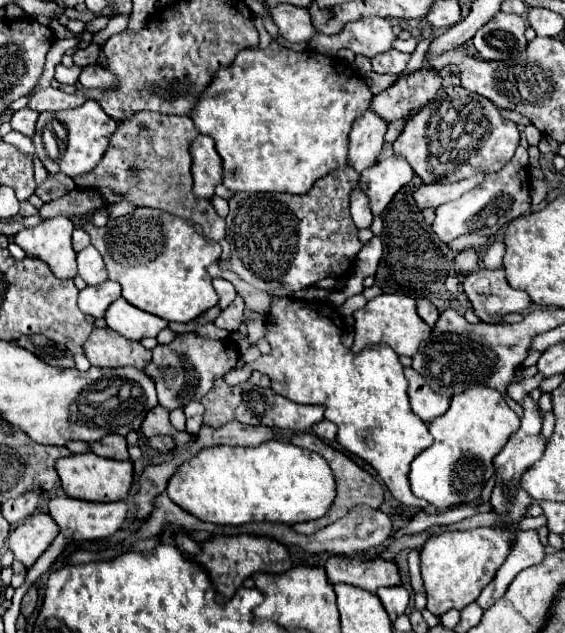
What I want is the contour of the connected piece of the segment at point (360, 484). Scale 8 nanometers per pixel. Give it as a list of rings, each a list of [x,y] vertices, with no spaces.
[[[303,432],[303,434],[295,434],[293,438],[291,438],[291,442],[295,444],[295,446],[299,446],[299,448],[305,448],[305,450],[311,450],[311,452],[317,452],[317,454],[321,454],[325,460],[327,460],[327,464],[329,464],[329,468],[333,470],[333,476],[335,476],[335,484],[337,484],[337,496],[335,496],[335,500],[333,500],[333,504],[331,504],[331,508],[327,510],[327,514],[325,516],[321,516],[319,520],[311,520],[311,522],[303,522],[303,524],[295,524],[295,526],[291,526],[295,532],[299,532],[299,534],[305,534],[305,536],[311,536],[311,534],[315,534],[317,530],[321,530],[321,528],[325,528],[325,526],[329,526],[329,524],[333,524],[335,520],[339,520],[339,518],[343,518],[353,506],[359,506],[359,504],[367,504],[367,506],[373,506],[373,508],[379,508],[381,504],[383,504],[383,486],[367,472],[367,470],[363,470],[361,466],[357,466],[349,456],[345,456],[343,452],[339,452],[339,450],[335,450],[333,446],[329,446],[327,442],[323,442],[321,438],[317,438],[315,434],[311,434],[311,432]]]

